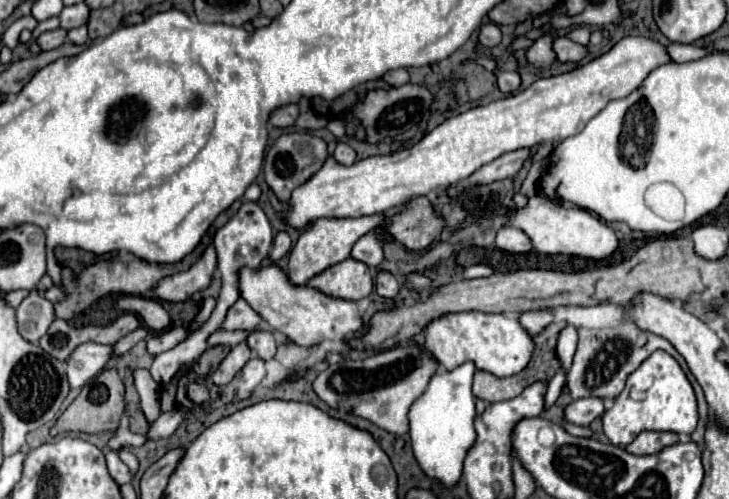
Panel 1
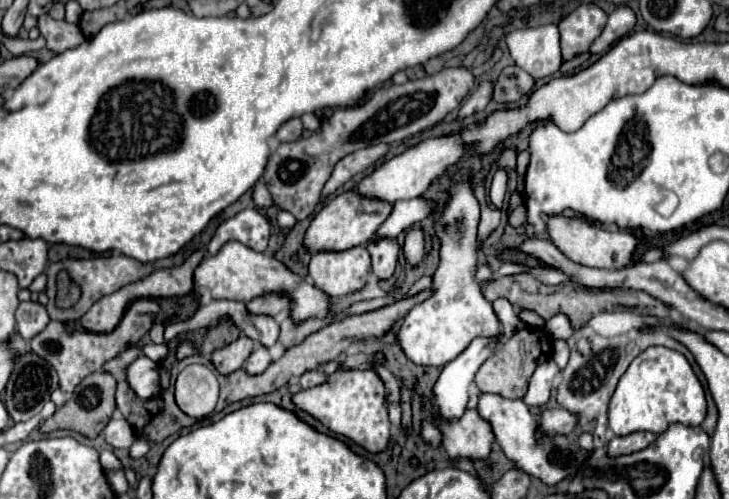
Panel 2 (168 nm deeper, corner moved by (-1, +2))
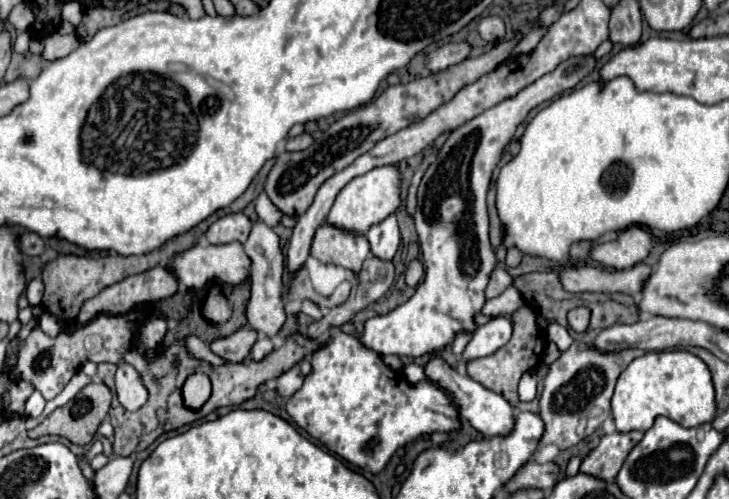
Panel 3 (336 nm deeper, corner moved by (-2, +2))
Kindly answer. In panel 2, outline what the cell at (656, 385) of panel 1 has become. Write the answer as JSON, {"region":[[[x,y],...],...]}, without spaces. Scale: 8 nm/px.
{"region":[[[649,347],[633,359],[629,369],[619,379],[609,403],[609,429],[615,435],[629,435],[635,431],[651,431],[659,435],[673,423],[699,427],[705,415],[705,391],[687,359],[667,347]]]}

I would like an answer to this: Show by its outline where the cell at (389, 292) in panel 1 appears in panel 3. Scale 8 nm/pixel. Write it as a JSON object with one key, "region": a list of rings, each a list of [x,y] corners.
{"region":[[[388,215],[382,223],[372,225],[368,229],[366,237],[370,241],[372,255],[386,259],[386,261],[392,261],[392,257],[398,251],[398,245],[400,245],[400,231],[398,231],[396,215]]]}

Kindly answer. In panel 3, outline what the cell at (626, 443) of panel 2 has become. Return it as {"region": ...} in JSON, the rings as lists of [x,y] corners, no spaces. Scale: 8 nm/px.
{"region":[[[630,431],[630,433],[612,433],[604,435],[596,449],[590,451],[590,455],[582,461],[580,473],[594,475],[600,479],[614,479],[628,457],[628,451],[642,439],[642,431]]]}

